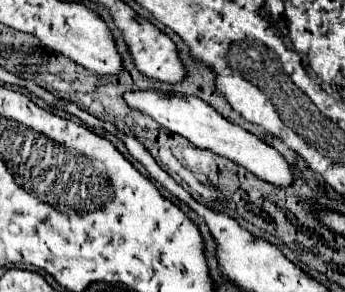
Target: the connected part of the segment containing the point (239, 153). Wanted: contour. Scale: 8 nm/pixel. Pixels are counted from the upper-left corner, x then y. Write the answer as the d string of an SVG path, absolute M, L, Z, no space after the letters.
M127 90L123 94L123 98L129 104L129 108L151 116L157 124L161 124L169 132L181 134L187 140L191 140L195 146L213 150L215 154L221 154L221 156L233 160L235 164L245 166L249 172L257 174L261 180L267 180L267 182L281 186L281 188L289 186L293 180L289 164L275 148L271 148L267 142L259 140L257 136L253 136L245 128L225 120L215 108L211 108L207 102L203 102L197 96L173 96L173 94L163 94L157 90L141 90L141 92Z

